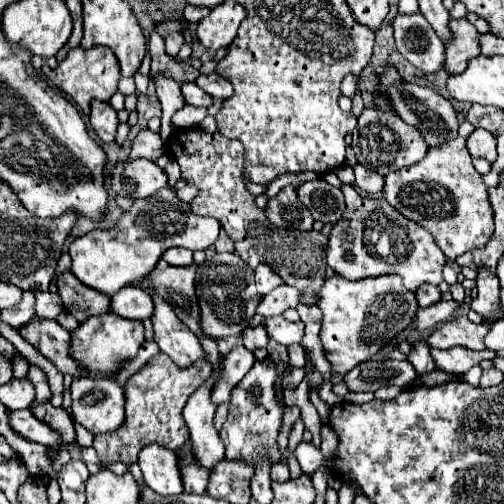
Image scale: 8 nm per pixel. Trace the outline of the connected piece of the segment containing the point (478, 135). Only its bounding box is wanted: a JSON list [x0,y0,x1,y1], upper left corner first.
[467,128,497,162]

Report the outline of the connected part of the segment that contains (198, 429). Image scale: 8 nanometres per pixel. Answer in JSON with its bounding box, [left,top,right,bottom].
[183,356,223,470]

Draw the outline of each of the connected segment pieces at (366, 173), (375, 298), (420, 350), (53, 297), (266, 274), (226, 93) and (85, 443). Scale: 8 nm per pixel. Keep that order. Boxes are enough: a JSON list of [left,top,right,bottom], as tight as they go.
[[353,164,383,194],[317,274,419,374],[407,342,435,376],[35,290,63,318],[255,266,283,296],[197,74,233,100],[74,421,94,447]]

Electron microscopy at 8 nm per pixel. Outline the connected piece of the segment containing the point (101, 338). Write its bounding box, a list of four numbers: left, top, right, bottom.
[71,312,143,376]

